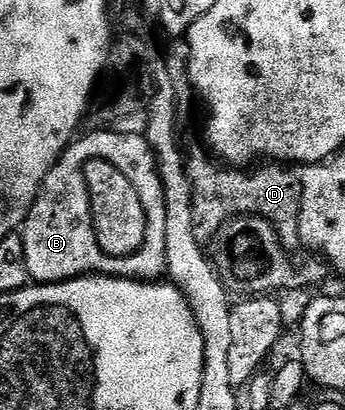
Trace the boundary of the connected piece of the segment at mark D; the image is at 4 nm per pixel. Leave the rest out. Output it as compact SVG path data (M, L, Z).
M205 147L202 148L187 151L184 156L188 182L192 182L192 234L196 234L196 242L206 246L217 240L222 227L236 216L259 216L274 227L285 248L297 249L300 244L301 179L278 162L266 162L258 166L263 168L253 170L223 166Z

